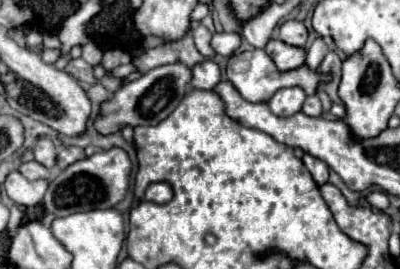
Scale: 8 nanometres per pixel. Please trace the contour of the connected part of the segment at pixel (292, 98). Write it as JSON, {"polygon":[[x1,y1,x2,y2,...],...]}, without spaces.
{"polygon":[[292,86,292,88,280,88,268,100,268,106,276,116,292,116,292,114,300,112,304,100,306,100,306,92,298,86]]}

